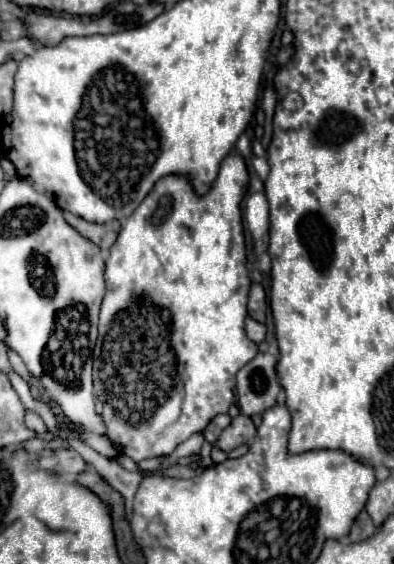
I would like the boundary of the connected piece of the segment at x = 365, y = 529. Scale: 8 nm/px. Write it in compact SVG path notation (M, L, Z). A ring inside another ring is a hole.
M363 510L363 512L357 516L357 520L355 520L355 524L353 524L351 532L349 532L349 538L351 538L351 542L359 542L359 540L371 538L373 534L375 534L375 526L373 526L369 514Z

